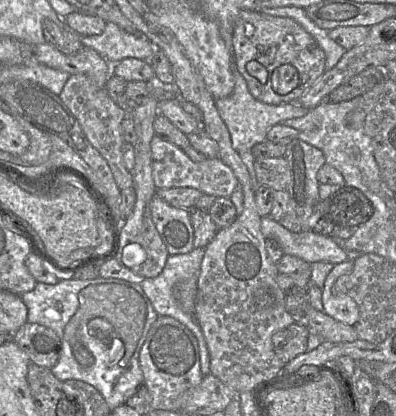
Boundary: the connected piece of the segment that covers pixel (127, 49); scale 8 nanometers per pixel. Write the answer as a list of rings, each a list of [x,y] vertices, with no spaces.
[[[107,22],[100,35],[80,36],[80,42],[97,51],[111,65],[125,58],[149,61],[155,55],[155,46],[143,33],[125,32],[112,22]]]

